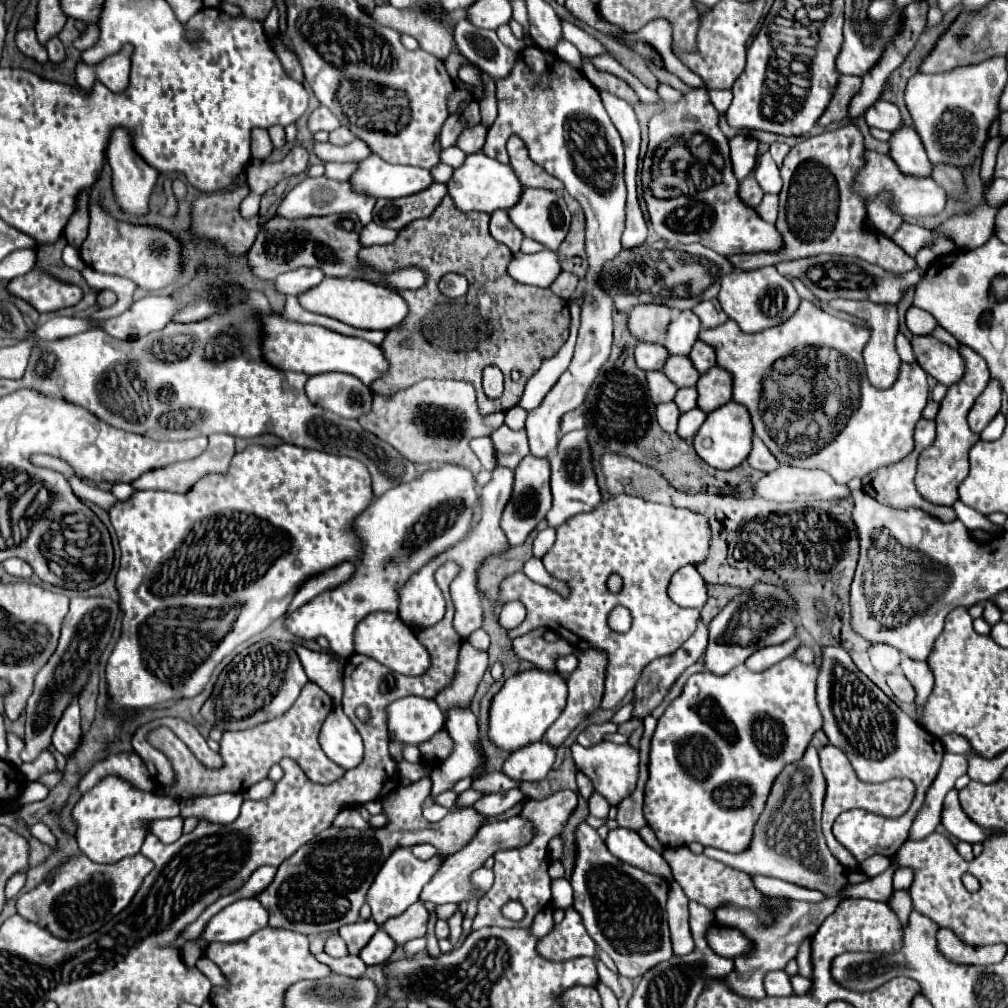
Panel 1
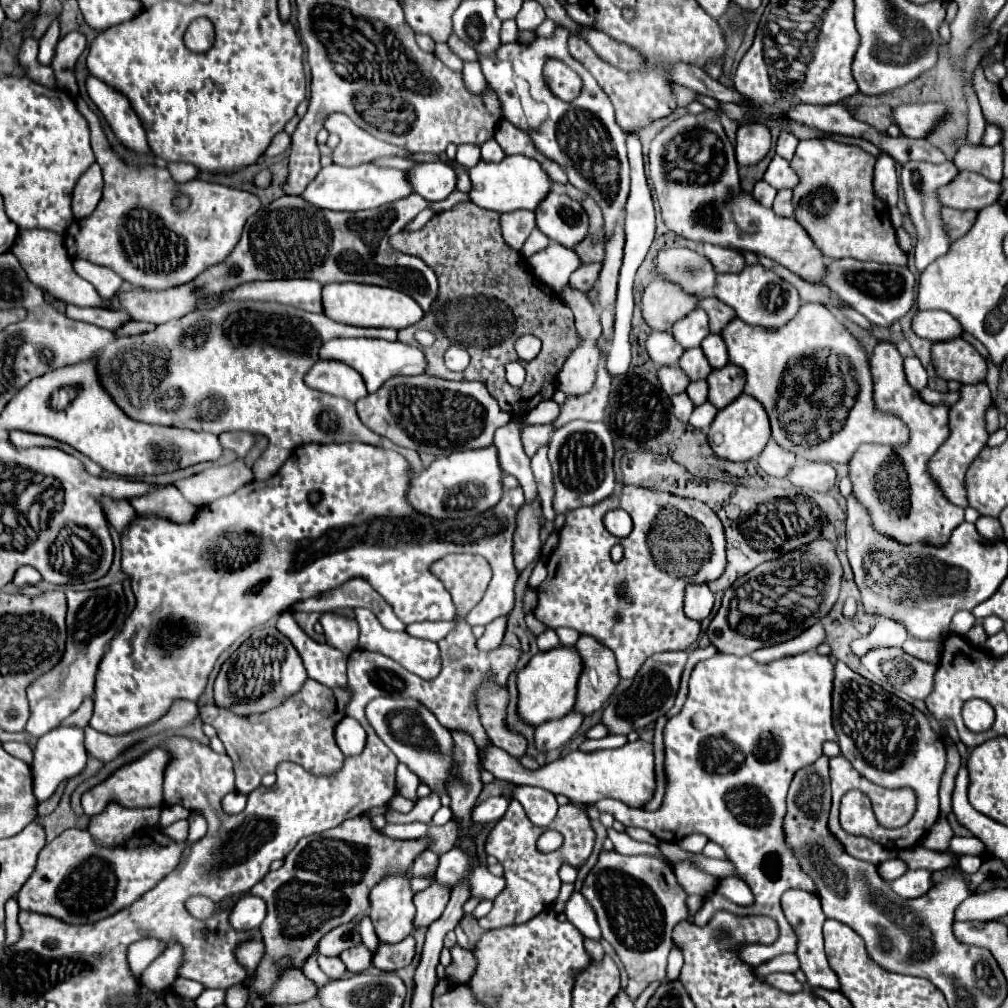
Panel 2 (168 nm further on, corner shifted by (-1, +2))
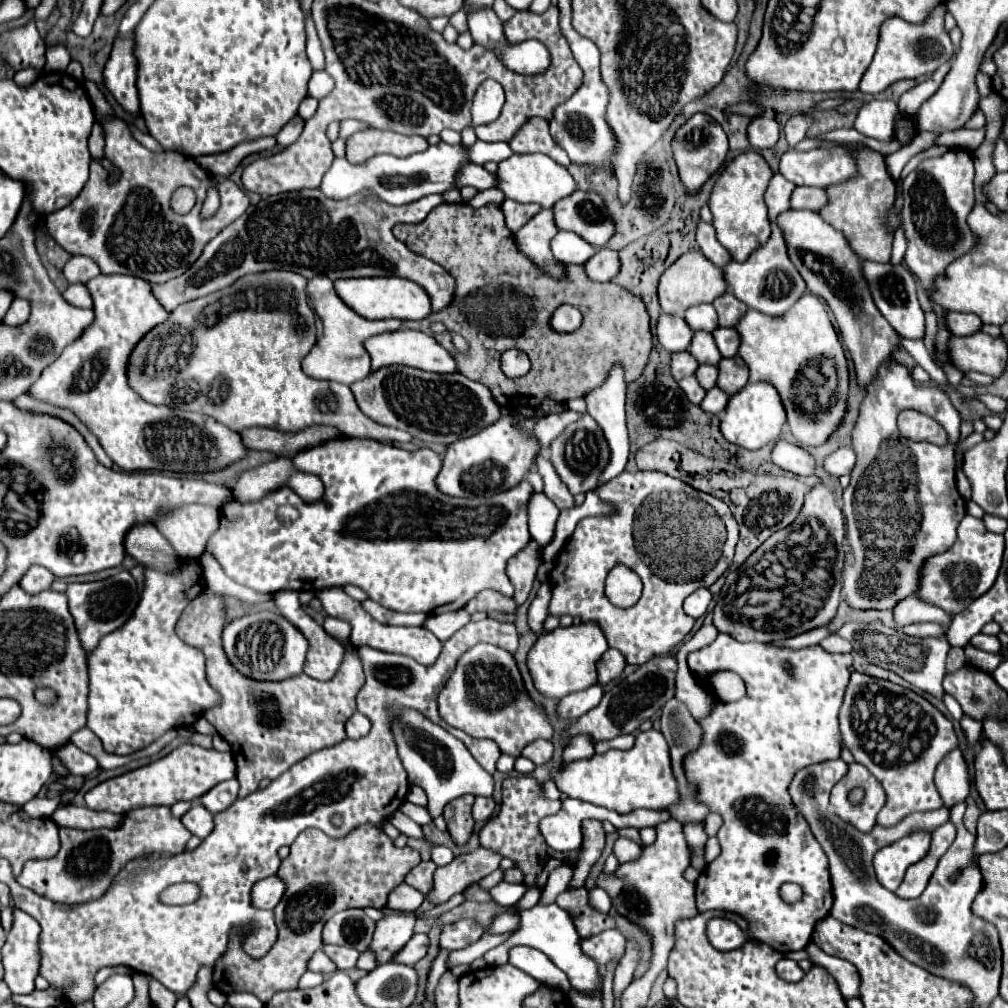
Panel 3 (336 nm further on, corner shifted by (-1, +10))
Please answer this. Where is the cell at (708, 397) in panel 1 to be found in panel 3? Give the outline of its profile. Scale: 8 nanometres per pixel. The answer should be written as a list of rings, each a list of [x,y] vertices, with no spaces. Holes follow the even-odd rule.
[[[740,356],[734,358],[722,358],[718,364],[718,382],[720,390],[724,390],[728,396],[736,394],[748,384],[748,366]]]

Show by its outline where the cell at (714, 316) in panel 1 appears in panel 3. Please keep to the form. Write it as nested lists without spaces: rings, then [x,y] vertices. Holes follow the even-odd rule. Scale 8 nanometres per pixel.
[[[730,292],[722,294],[712,304],[718,312],[718,326],[726,326],[726,328],[732,328],[742,318],[742,314],[748,310],[748,306],[744,306],[744,302],[734,298]]]

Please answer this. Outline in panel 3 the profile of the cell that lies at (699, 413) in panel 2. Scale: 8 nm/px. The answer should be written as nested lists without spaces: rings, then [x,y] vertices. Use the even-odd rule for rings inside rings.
[[[714,386],[712,390],[708,390],[708,392],[706,392],[706,396],[704,396],[704,400],[702,400],[700,408],[702,408],[704,412],[708,412],[708,414],[720,416],[720,414],[724,412],[726,404],[728,404],[728,398],[730,398],[730,396],[726,396],[720,388],[716,388],[716,386]]]

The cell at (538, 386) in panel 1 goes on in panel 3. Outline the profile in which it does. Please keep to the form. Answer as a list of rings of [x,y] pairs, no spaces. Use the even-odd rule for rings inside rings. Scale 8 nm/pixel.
[[[560,230],[552,238],[550,248],[552,248],[554,258],[564,264],[584,264],[588,258],[596,254],[596,248],[592,244],[582,240],[578,234],[564,232],[564,230]]]

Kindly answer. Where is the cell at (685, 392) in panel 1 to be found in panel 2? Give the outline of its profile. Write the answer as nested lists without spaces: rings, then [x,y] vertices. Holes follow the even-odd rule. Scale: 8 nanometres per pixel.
[[[696,380],[696,382],[690,382],[690,384],[688,384],[686,394],[692,398],[694,406],[704,404],[704,402],[708,400],[708,384],[706,384],[706,380]]]

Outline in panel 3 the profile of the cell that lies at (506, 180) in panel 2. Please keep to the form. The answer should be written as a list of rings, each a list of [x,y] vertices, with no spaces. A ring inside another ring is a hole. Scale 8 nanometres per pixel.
[[[512,154],[502,160],[496,170],[496,188],[502,194],[516,202],[536,202],[542,208],[552,208],[560,198],[572,194],[576,190],[576,182],[570,172],[556,164],[552,158],[544,154]]]

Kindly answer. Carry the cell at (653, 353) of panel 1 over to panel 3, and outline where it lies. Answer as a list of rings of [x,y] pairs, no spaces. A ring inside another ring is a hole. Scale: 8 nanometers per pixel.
[[[662,314],[656,324],[656,338],[668,352],[684,352],[690,346],[692,330],[682,316]]]

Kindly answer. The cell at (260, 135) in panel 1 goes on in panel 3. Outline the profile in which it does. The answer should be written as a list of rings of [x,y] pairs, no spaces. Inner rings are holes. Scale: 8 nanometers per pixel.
[[[294,116],[278,134],[276,134],[276,140],[278,140],[278,146],[280,148],[286,148],[286,146],[290,146],[298,136],[300,136],[300,132],[302,132],[302,124],[304,124],[304,120],[300,118],[300,116]]]

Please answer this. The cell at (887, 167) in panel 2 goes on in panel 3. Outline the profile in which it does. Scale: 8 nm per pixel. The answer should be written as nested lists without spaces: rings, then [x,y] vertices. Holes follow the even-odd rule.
[[[874,100],[862,106],[854,128],[868,138],[874,138],[880,142],[892,142],[894,140],[892,120],[896,114],[898,114],[896,102]]]

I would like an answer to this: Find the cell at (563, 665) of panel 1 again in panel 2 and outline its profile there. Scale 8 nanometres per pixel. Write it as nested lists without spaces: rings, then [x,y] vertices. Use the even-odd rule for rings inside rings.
[[[546,630],[546,632],[542,632],[542,634],[538,636],[538,648],[540,648],[542,652],[552,650],[554,646],[560,646],[560,640],[558,640],[558,636],[556,636],[554,630]]]

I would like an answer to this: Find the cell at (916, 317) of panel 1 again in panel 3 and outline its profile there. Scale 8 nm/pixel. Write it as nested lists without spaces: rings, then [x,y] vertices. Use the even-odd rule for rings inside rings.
[[[946,312],[948,330],[952,330],[952,336],[968,336],[980,330],[982,322],[976,314],[964,314],[964,312]]]

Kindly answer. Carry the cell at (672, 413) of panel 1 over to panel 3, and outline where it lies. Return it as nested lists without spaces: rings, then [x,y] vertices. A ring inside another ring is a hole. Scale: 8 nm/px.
[[[688,376],[688,378],[680,380],[678,384],[680,384],[680,388],[684,390],[684,394],[688,396],[688,400],[690,400],[692,404],[700,404],[700,402],[702,402],[702,398],[704,398],[706,392],[702,390],[702,386],[698,384],[698,380],[696,380],[694,376]]]

